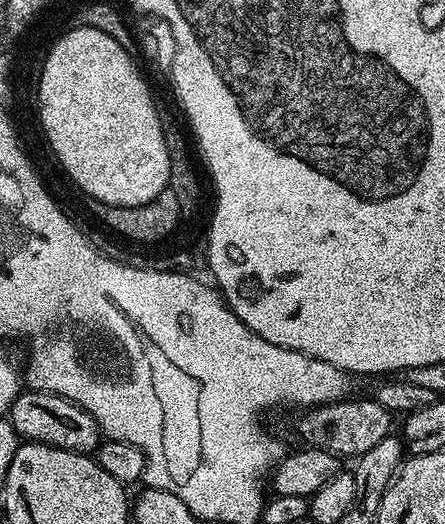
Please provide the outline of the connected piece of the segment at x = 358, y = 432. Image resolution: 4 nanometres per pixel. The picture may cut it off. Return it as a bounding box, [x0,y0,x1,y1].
[300,399,393,459]

